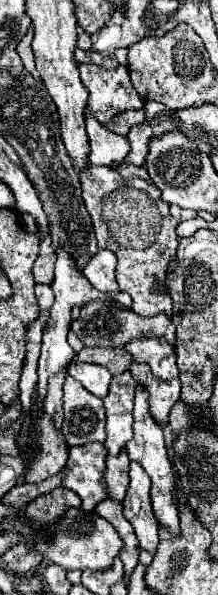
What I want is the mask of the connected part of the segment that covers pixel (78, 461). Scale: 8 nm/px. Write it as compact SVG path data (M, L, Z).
M99 442L71 447L69 473L63 479L63 487L75 491L81 497L81 507L85 511L93 511L99 501L107 499L103 485L105 455L107 451Z

